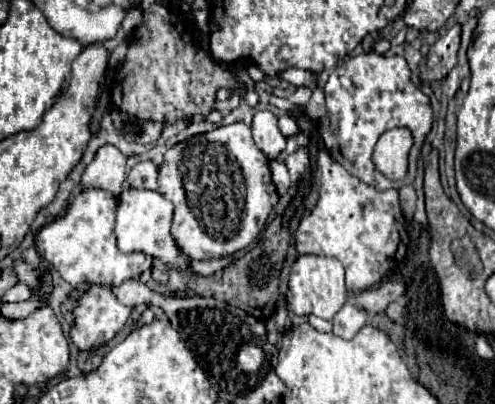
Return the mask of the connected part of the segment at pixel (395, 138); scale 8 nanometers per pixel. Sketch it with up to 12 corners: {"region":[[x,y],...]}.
{"region":[[382,133],[372,153],[388,179],[404,179],[412,133]]}

